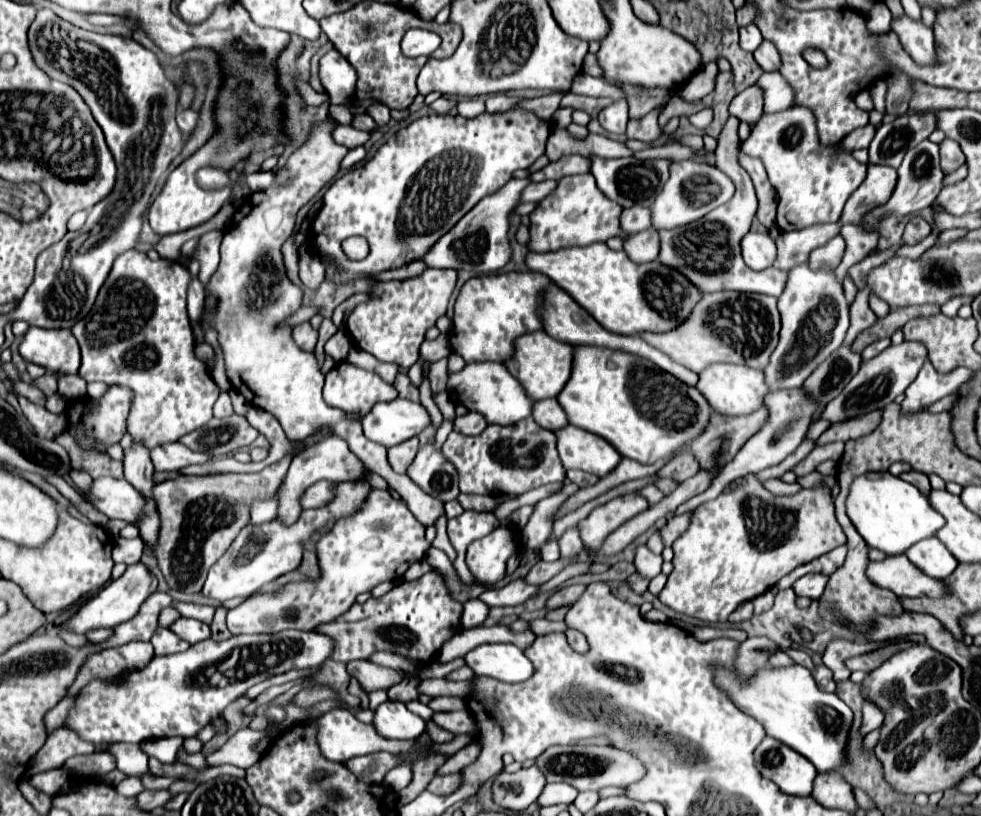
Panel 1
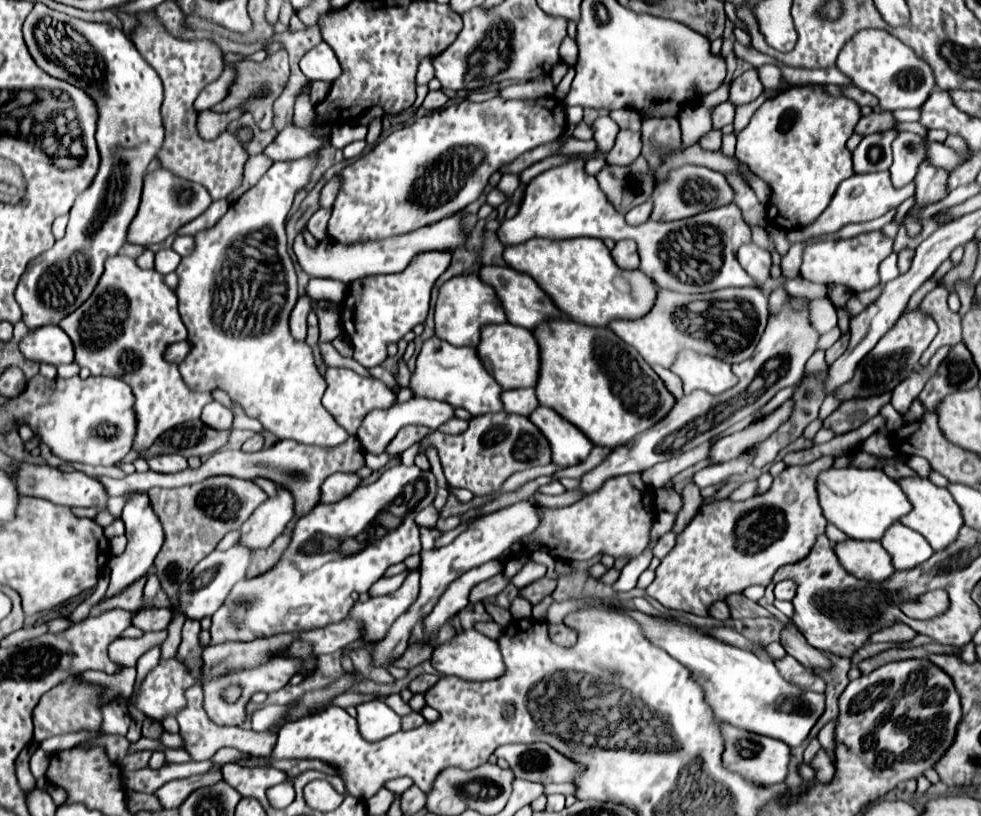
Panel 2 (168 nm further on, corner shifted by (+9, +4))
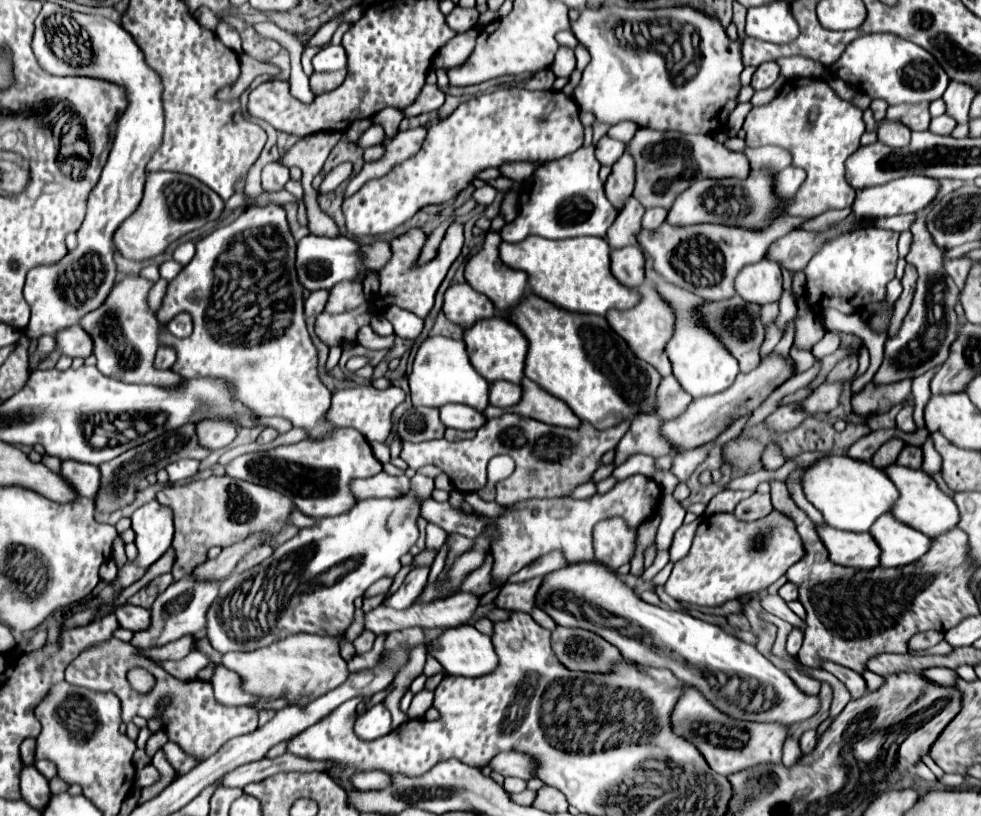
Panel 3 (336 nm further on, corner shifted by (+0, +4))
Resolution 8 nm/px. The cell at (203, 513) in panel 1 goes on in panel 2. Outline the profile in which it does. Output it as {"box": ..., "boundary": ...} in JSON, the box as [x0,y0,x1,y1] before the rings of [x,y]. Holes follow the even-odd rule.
{"box":[147,476,267,606],"boundary":[[[211,476],[199,484],[173,490],[151,488],[147,494],[165,530],[165,544],[155,558],[155,572],[173,606],[179,604],[181,582],[191,576],[197,562],[211,554],[227,532],[241,528],[251,512],[267,500],[267,494],[257,484],[235,476]]]}

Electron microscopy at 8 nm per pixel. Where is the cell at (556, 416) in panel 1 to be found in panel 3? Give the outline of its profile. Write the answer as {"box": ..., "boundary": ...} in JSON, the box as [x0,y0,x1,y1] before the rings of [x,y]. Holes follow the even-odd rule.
{"box":[488,380,522,408],"boundary":[[[500,380],[500,382],[492,382],[488,388],[488,402],[490,406],[498,406],[498,408],[508,408],[512,404],[518,404],[522,396],[522,388],[518,384]]]}

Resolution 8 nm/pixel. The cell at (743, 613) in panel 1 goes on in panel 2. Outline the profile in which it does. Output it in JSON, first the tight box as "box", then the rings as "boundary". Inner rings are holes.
{"box":[709,602,731,620],"boundary":[[[715,602],[715,604],[709,608],[709,616],[717,618],[717,620],[729,620],[731,614],[729,614],[727,602]]]}

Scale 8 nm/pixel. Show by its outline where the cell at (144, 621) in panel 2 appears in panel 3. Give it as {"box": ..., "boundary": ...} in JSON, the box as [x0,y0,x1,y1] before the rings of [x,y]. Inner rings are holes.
{"box":[112,604,148,630],"boundary":[[[124,604],[112,610],[112,614],[116,614],[116,620],[120,624],[120,628],[126,630],[140,630],[140,628],[148,628],[148,610],[146,608],[136,608],[132,604]]]}

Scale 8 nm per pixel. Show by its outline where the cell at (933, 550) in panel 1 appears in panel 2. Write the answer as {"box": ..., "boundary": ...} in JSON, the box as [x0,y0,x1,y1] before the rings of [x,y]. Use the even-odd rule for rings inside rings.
{"box":[881,524,935,570],"boundary":[[[895,524],[895,528],[883,536],[881,544],[891,554],[895,570],[911,570],[929,560],[935,552],[919,532],[903,524]]]}

